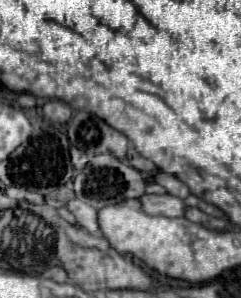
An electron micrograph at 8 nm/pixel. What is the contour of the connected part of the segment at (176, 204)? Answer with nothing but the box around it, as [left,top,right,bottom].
[140,195,186,217]

